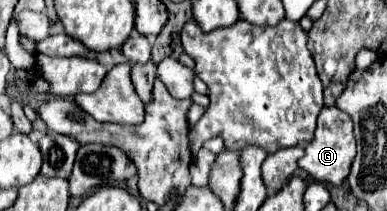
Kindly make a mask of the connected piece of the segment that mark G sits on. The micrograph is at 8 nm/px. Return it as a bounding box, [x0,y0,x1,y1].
[299,108,355,186]

